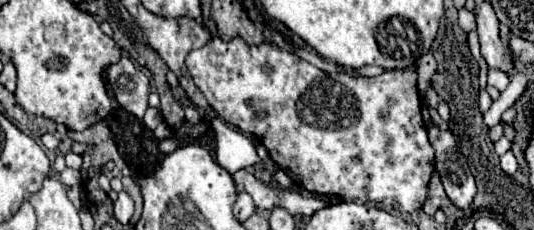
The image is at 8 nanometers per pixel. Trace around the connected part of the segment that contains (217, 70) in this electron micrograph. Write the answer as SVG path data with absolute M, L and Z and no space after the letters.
M211 38L203 48L193 50L187 56L187 70L193 76L195 86L205 94L209 100L211 108L217 112L219 118L225 122L233 124L245 134L253 134L269 152L271 160L301 188L315 192L315 194L325 194L325 196L341 196L345 200L371 200L371 202L381 202L387 208L395 208L397 212L415 212L423 206L427 198L427 184L433 174L433 146L429 144L427 138L427 126L421 116L421 100L419 100L419 90L417 90L417 74L409 70L391 70L375 78L365 78L365 76L347 76L347 74L327 74L311 64L305 64L297 54L279 48L275 42L263 42L259 46L251 46L241 38L233 38L229 42L223 42L221 38Z

